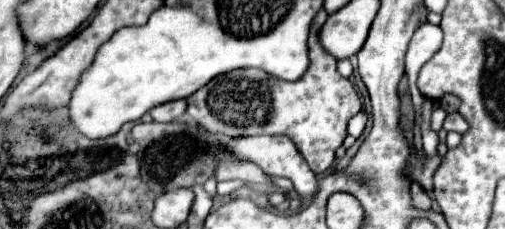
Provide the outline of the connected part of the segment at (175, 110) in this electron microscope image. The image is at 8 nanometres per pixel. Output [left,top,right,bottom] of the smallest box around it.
[150,99,186,121]

